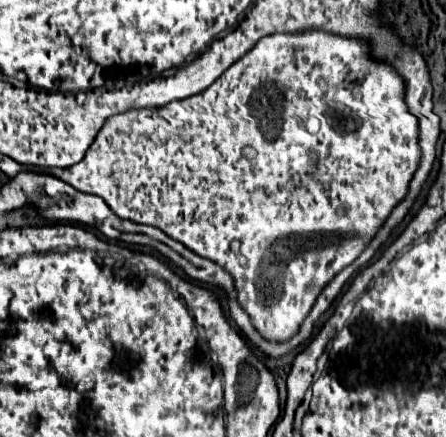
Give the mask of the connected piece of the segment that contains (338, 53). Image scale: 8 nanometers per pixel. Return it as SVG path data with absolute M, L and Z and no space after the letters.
M321 29L301 33L275 33L261 37L251 51L247 51L239 61L235 61L203 93L197 93L189 99L173 101L163 109L131 109L125 115L109 117L93 145L87 149L83 161L69 169L49 169L49 175L59 177L61 181L73 185L77 191L99 195L117 217L157 227L171 239L183 243L199 257L205 257L223 267L233 277L237 301L249 315L251 325L261 333L263 339L271 343L283 343L299 333L301 323L311 313L311 307L315 305L323 289L333 281L337 273L341 273L341 269L351 265L365 251L365 247L373 241L381 225L385 225L385 221L393 213L395 205L401 203L409 193L409 183L421 163L421 147L417 119L409 113L405 93L407 85L403 77L391 63L377 61L373 57L373 47L367 39L341 37Z

